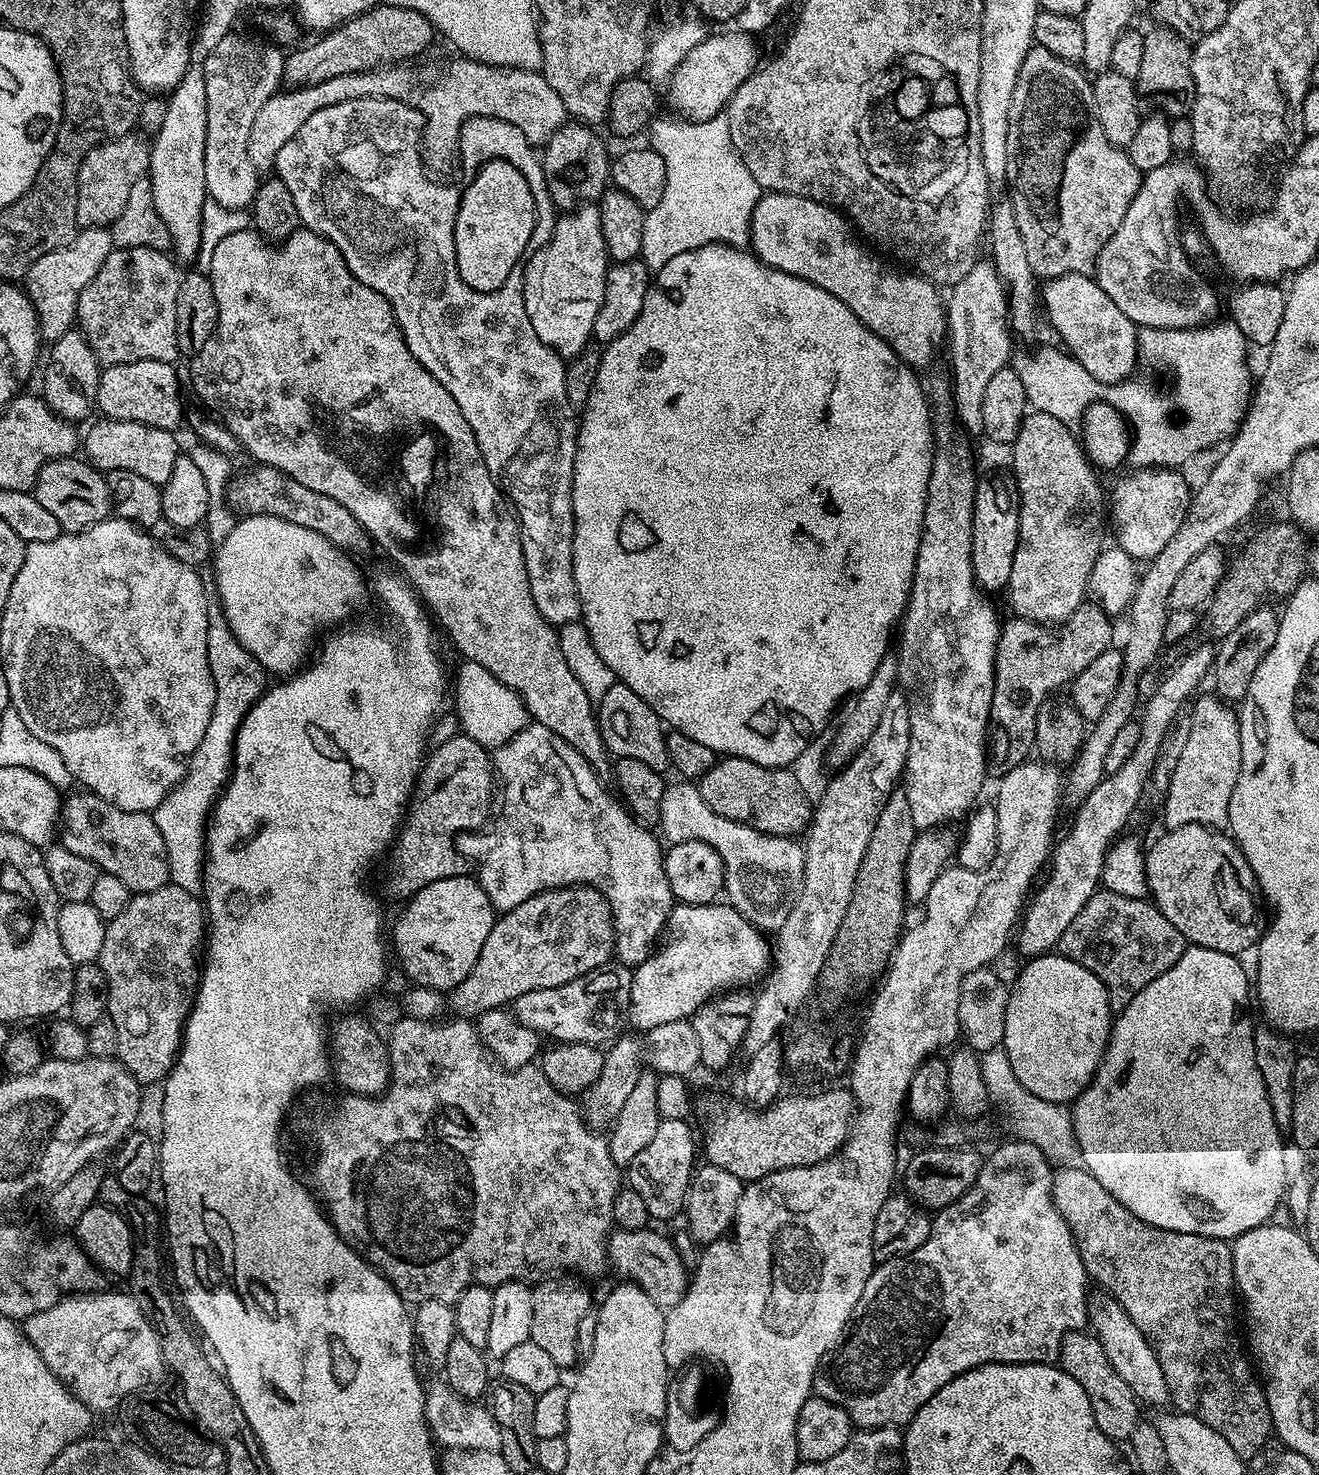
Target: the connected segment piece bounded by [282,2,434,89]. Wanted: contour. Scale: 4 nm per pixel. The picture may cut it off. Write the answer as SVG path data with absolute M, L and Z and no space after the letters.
M380 2L369 12L361 12L352 20L346 20L325 31L313 44L292 50L297 52L289 51L284 57L282 80L289 89L301 88L338 78L339 75L370 72L399 65L401 62L412 62L415 56L422 55L431 46L432 36L434 37L432 23L418 14L418 10L403 8L395 2Z

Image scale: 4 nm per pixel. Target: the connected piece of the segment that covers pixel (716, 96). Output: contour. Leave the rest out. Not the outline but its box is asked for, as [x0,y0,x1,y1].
[666,30,761,120]

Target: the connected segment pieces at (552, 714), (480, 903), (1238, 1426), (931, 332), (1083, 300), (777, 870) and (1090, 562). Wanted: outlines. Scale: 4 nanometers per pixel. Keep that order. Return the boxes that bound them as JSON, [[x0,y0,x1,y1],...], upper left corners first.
[[191,226,610,777],[390,875,498,990],[1052,1167,1274,1458],[748,192,948,370],[1042,274,1138,385],[659,782,804,933],[1006,411,1106,626]]

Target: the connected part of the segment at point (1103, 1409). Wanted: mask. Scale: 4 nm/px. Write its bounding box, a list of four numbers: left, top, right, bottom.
[1058,1330,1142,1442]

